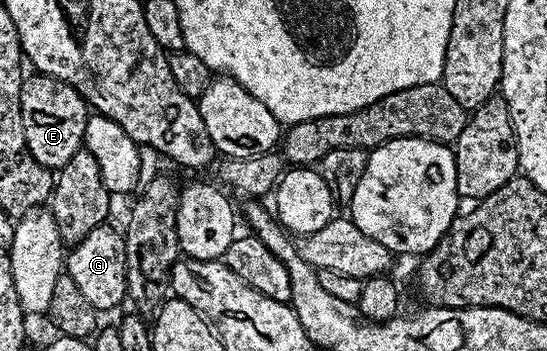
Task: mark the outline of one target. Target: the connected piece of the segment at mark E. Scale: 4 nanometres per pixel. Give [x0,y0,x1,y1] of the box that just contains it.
[20,74,90,170]

